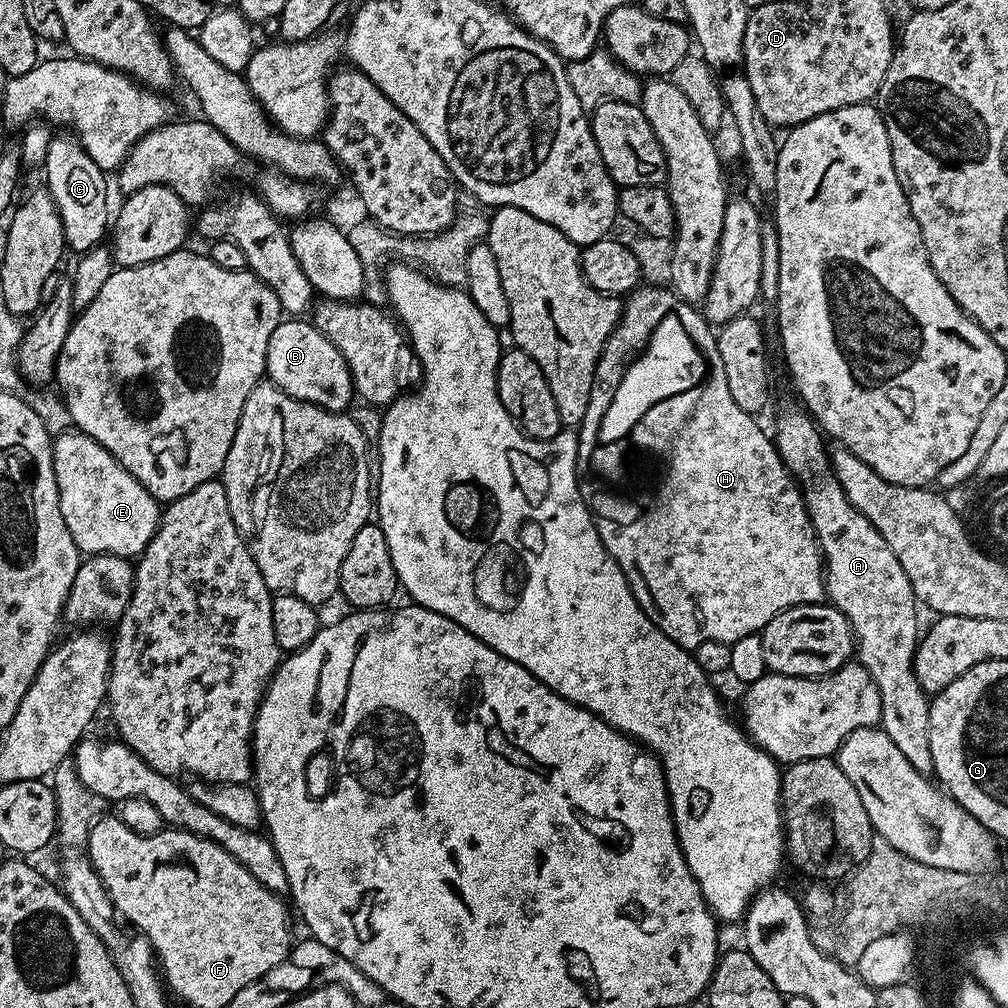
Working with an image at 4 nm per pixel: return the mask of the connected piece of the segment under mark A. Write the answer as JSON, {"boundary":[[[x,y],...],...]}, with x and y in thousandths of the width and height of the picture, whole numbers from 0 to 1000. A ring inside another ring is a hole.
{"boundary":[[[789,404],[790,405],[778,405],[771,411],[768,439],[771,448],[774,449],[774,453],[778,456],[779,462],[782,463],[782,467],[786,469],[787,473],[792,474],[793,479],[796,481],[798,501],[802,507],[802,515],[806,518],[806,525],[810,527],[810,539],[815,553],[815,566],[817,569],[817,582],[819,584],[820,594],[823,596],[825,602],[830,603],[841,615],[841,620],[845,623],[847,628],[848,654],[860,665],[863,669],[863,673],[867,673],[867,677],[871,681],[871,688],[875,692],[875,708],[873,709],[872,721],[881,729],[883,736],[887,736],[887,740],[891,740],[891,744],[895,744],[896,750],[899,751],[899,754],[903,756],[912,767],[920,770],[924,769],[928,765],[928,762],[926,760],[926,748],[923,746],[923,690],[911,677],[907,664],[907,654],[911,638],[911,626],[909,627],[909,603],[911,604],[911,596],[909,590],[905,588],[903,573],[899,573],[899,565],[895,565],[895,558],[891,558],[891,554],[887,554],[887,546],[883,546],[883,542],[879,542],[879,534],[875,534],[875,530],[871,530],[871,526],[867,526],[867,522],[864,518],[845,501],[843,494],[837,489],[831,474],[828,469],[825,468],[823,448],[820,443],[817,445],[819,437],[810,418],[806,416],[805,412],[803,412],[797,404]]]}

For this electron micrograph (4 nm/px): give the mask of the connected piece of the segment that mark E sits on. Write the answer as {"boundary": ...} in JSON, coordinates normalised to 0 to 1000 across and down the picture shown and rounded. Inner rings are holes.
{"boundary":[[[68,427],[53,436],[52,457],[62,514],[80,549],[104,548],[110,552],[138,553],[159,521],[161,511],[160,501],[147,489],[145,482],[141,482],[141,478],[125,467],[100,440],[93,438],[93,435],[78,427]]]}

